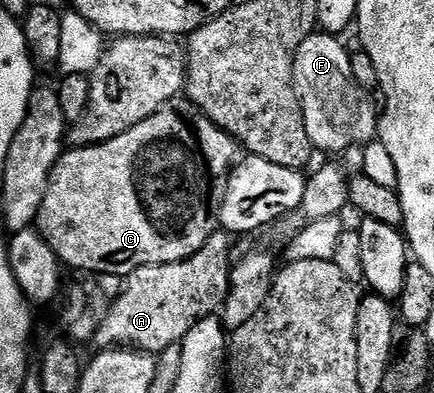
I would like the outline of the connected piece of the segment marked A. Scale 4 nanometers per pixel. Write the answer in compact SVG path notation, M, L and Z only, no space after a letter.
M218 229L204 248L190 258L166 265L146 265L127 276L120 296L97 322L94 336L97 348L123 345L145 353L159 353L183 343L195 323L209 318L224 306L234 266L232 242L234 239L229 232Z

